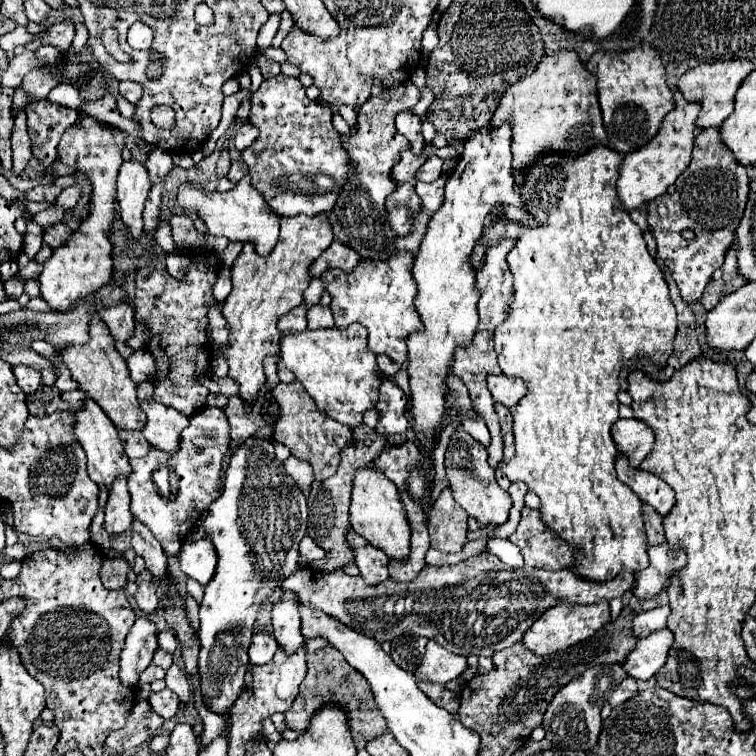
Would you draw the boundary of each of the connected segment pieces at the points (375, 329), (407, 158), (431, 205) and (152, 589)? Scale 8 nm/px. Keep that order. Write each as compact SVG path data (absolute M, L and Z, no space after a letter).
M397 250L387 260L361 260L351 272L341 272L339 268L333 268L333 272L325 272L323 276L325 288L333 296L331 312L335 316L335 326L347 328L351 322L359 322L369 330L369 350L375 354L383 352L397 364L405 364L407 360L407 344L405 344L407 336L411 332L417 332L417 328L421 328L421 316L417 316L417 310L413 306L413 300L417 294L417 286L411 276L413 260L415 260L413 252Z
M411 150L403 152L401 154L401 160L397 162L397 166L393 166L393 180L397 184L403 184L403 182L415 182L415 172L421 168L421 164L425 164L427 156L425 154L419 154L415 156Z
M439 176L431 184L425 184L425 182L415 184L415 190L421 196L425 210L435 212L443 204L443 188L445 188L445 176Z
M143 582L137 586L135 602L141 608L143 614L153 614L159 608L159 596L157 596L157 586L155 582Z

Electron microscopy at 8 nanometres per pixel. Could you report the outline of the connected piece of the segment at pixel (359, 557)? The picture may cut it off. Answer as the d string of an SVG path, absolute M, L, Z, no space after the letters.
M351 528L347 532L347 540L349 540L349 546L355 550L355 564L359 568L361 578L373 586L379 582L385 582L389 578L389 572L387 572L389 558L385 556L385 552L381 552L381 548L373 548L363 536L359 536Z

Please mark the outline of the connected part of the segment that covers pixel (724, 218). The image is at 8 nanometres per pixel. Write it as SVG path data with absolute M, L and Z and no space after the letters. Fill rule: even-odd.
M703 128L695 138L693 158L691 158L689 168L675 182L677 186L675 194L663 194L657 200L649 202L649 226L657 240L657 256L669 266L673 280L677 282L685 302L697 302L707 282L711 280L713 272L721 268L725 252L735 240L735 228L741 222L741 216L745 212L745 204L749 196L749 182L751 178L747 174L747 168L743 164L737 164L737 160L733 160L733 152L729 152L729 148L721 144L719 128ZM683 230L693 230L695 238L685 240L681 236Z

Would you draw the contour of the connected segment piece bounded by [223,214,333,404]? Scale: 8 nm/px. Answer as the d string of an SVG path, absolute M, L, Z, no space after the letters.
M317 214L313 218L309 216L281 216L281 236L279 242L275 244L275 248L267 254L261 256L257 254L257 250L253 248L251 242L243 244L241 254L237 256L233 268L231 268L231 280L233 280L233 290L225 300L223 306L223 316L229 324L231 336L229 336L229 348L223 352L223 356L229 362L229 376L239 382L241 386L241 398L247 400L249 404L253 404L259 388L265 384L265 372L263 372L263 358L265 356L273 356L279 352L279 340L281 340L281 332L277 330L277 320L287 314L289 310L297 308L297 306L305 306L303 300L303 292L311 282L309 276L309 266L313 264L313 260L333 242L333 228L329 228L329 218L327 214Z

